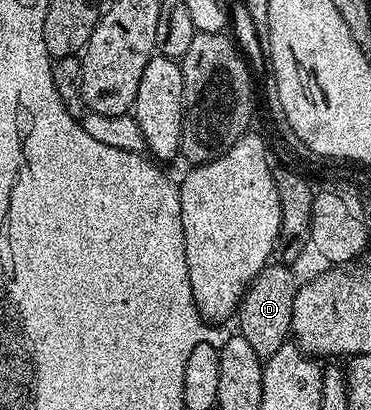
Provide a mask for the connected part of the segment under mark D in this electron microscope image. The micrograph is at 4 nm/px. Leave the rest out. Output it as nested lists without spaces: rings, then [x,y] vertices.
[[[271,262],[262,269],[246,293],[242,295],[242,301],[238,304],[236,321],[238,320],[237,331],[244,338],[248,338],[252,350],[263,358],[276,354],[280,346],[284,346],[291,339],[292,333],[292,302],[296,302],[299,281],[294,281],[294,276],[289,267],[277,262]]]

